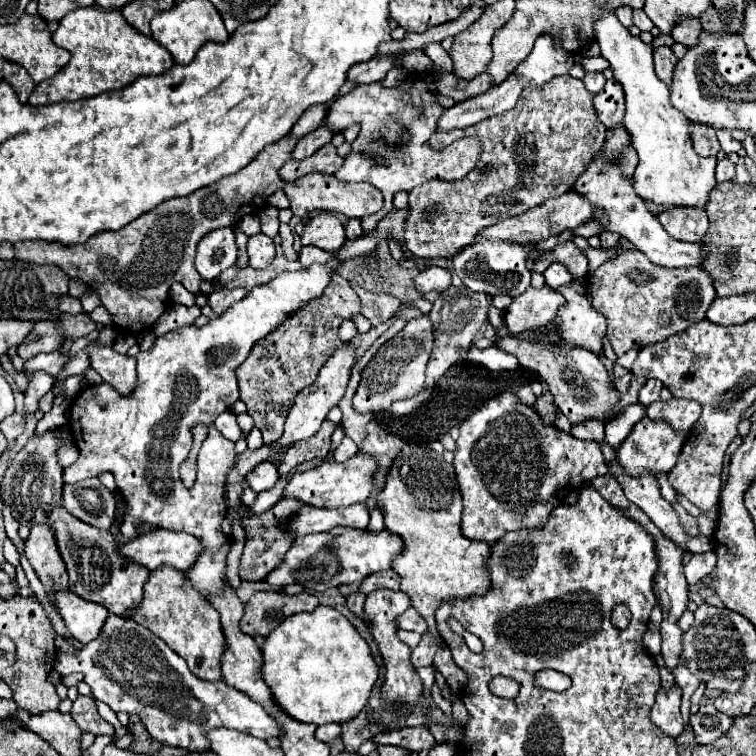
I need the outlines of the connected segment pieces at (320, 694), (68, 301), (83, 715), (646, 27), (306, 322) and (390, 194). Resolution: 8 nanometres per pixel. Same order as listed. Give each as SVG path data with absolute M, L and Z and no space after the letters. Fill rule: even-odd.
M318 605L310 613L296 613L278 625L266 637L262 647L262 679L272 693L272 701L292 719L300 723L344 723L356 717L370 697L370 691L378 679L378 665L370 655L368 643L358 635L358 631L348 623L348 619L332 607Z
M64 295L64 299L60 301L60 311L70 313L70 315L78 315L78 313L82 313L82 305L80 305L78 299L74 299L70 295Z
M80 695L74 701L70 715L76 721L76 725L86 733L92 733L92 735L112 735L114 733L114 727L98 715L96 703L94 703L92 697L82 697Z
M636 9L636 11L634 11L632 21L634 21L634 25L636 25L640 31L650 31L650 29L654 27L654 23L646 17L646 13L644 13L642 9Z
M334 273L330 285L324 289L324 295L318 301L310 301L306 307L302 307L302 311L294 313L294 317L288 317L274 333L258 341L250 357L240 365L240 399L246 403L254 425L262 431L266 445L272 445L278 441L278 437L282 437L284 421L294 405L294 397L316 381L322 365L338 347L342 347L338 327L342 321L358 315L360 307L360 299L350 283Z
M408 73L396 87L384 87L382 83L358 85L348 95L334 99L326 113L326 127L333 133L348 129L352 123L360 123L360 133L352 143L352 151L344 159L342 167L334 173L340 181L366 181L384 193L384 209L374 217L362 219L362 231L370 233L378 221L392 211L392 199L398 191L410 191L430 179L460 181L476 168L481 154L478 137L464 137L449 146L449 150L432 149L428 139L436 131L438 119L444 109L438 105L438 91L432 73ZM402 129L410 133L410 141L400 145ZM382 159L382 163L376 163Z

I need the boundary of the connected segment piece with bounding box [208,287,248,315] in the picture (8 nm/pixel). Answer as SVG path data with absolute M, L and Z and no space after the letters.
M224 287L224 289L220 289L220 291L214 291L214 293L208 297L208 303L210 303L210 307L214 309L216 315L222 315L232 303L244 299L246 295L248 295L248 291L242 289L242 287L234 287L234 289L226 289L226 287Z

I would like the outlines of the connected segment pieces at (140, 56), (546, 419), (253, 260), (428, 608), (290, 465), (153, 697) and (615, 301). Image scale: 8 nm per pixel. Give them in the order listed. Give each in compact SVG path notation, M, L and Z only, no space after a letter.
M82 7L78 11L70 11L60 21L52 41L54 45L70 51L72 57L62 71L36 85L28 101L34 107L96 97L106 91L122 89L138 77L166 73L174 65L172 55L152 37L130 29L120 11L104 11L100 7Z
M542 391L542 395L538 395L538 397L536 397L536 401L534 401L532 409L540 415L540 419L542 419L542 423L544 423L544 425L554 425L554 419L556 419L558 411L556 411L554 397L552 397L552 393L550 393L550 391Z
M258 233L248 237L248 255L250 255L250 267L252 269L266 269L274 261L274 243L268 235Z
M406 443L392 461L386 485L376 495L376 503L384 513L386 529L404 541L402 553L392 561L392 569L402 577L400 589L410 597L410 605L426 619L428 631L438 637L438 645L446 647L436 629L434 613L444 599L486 591L488 575L484 561L490 555L490 545L470 541L460 533L462 495L454 467L426 443Z
M326 419L314 437L300 441L300 443L294 443L288 449L284 461L278 465L278 473L286 475L290 469L294 469L296 465L300 465L304 461L310 461L310 459L316 459L316 457L324 459L330 451L330 437L332 437L334 429L336 429L336 425Z
M110 613L102 629L102 637L84 645L80 655L60 653L56 657L54 671L60 679L70 673L82 673L94 699L106 703L114 713L138 713L148 733L172 747L208 751L210 743L206 743L206 731L214 727L244 731L264 741L268 737L282 737L282 727L262 705L252 701L246 693L232 689L224 681L210 683L194 677L186 661L166 647L160 637L120 615Z
M624 249L616 259L602 263L590 277L584 279L584 287L592 295L594 309L602 311L604 317L608 319L606 335L618 357L624 355L628 349L632 349L632 345L638 343L638 337L642 337L642 347L646 347L702 321L706 309L710 307L710 301L716 297L710 275L704 273L700 267L674 267L674 269L660 267L650 263L646 255L640 253L638 249Z

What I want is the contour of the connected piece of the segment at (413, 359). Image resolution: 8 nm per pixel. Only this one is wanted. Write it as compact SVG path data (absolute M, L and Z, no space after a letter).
M428 315L412 319L400 333L396 333L388 343L384 343L378 353L370 359L362 373L360 387L354 395L354 409L360 413L366 411L384 411L398 399L410 399L424 387L424 371L434 347L432 321Z

